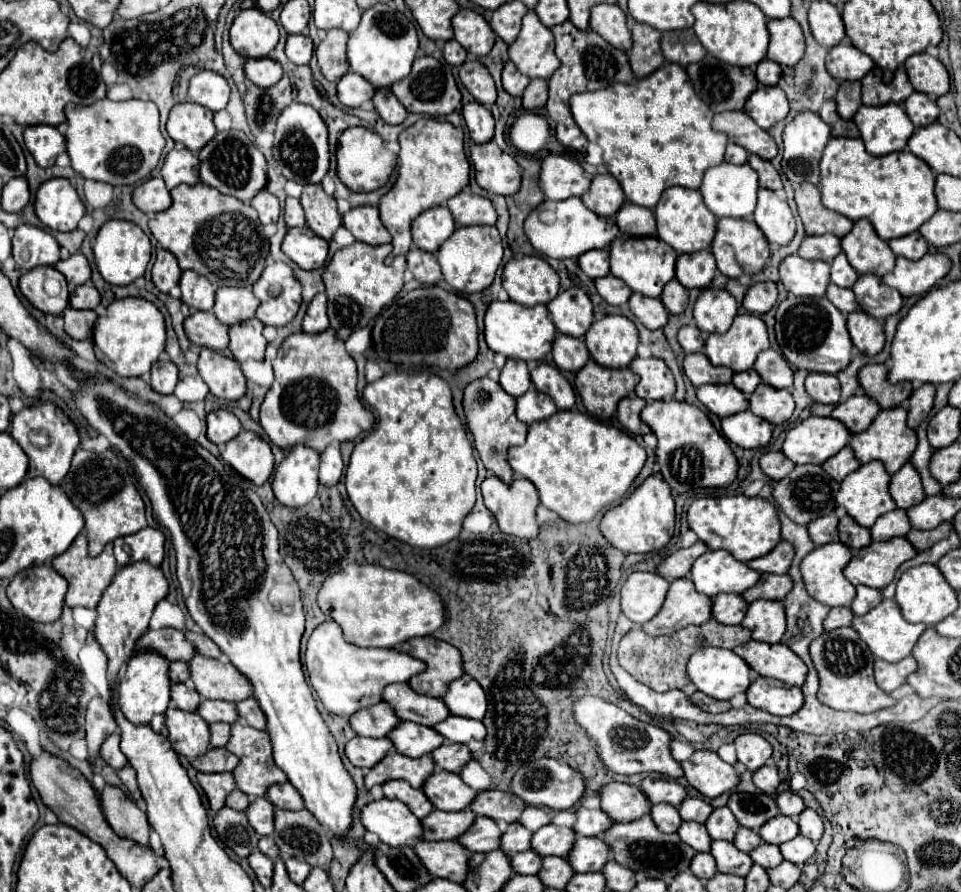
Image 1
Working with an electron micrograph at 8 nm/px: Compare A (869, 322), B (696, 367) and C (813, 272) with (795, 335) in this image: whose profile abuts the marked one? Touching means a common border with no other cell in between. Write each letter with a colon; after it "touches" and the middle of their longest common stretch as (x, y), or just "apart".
A: touches (849, 334)
B: apart
C: touches (806, 296)

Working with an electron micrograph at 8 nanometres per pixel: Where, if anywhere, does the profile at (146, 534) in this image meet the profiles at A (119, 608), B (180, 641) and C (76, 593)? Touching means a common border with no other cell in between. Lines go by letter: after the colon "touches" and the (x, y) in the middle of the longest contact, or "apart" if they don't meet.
A: touches (139, 561)
B: apart
C: touches (114, 555)

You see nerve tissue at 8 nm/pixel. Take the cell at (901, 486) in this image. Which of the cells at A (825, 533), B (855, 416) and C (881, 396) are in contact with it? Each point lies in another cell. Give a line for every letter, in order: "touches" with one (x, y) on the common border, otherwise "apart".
A: apart
B: apart
C: apart

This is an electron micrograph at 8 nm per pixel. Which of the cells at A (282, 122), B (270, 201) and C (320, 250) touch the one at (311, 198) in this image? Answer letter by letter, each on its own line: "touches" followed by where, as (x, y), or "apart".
A: touches (312, 183)
B: apart
C: touches (317, 234)

